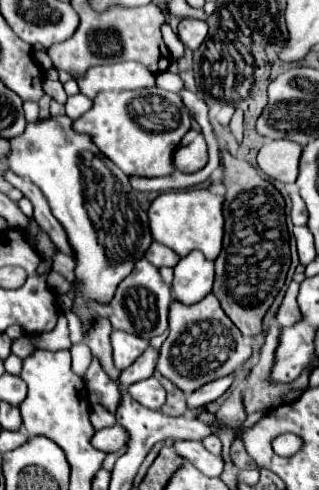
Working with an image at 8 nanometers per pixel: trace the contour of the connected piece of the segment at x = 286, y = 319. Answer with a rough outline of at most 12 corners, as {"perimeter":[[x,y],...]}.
{"perimeter":[[293,281],[277,311],[277,323],[291,327],[301,319],[299,285]]}

